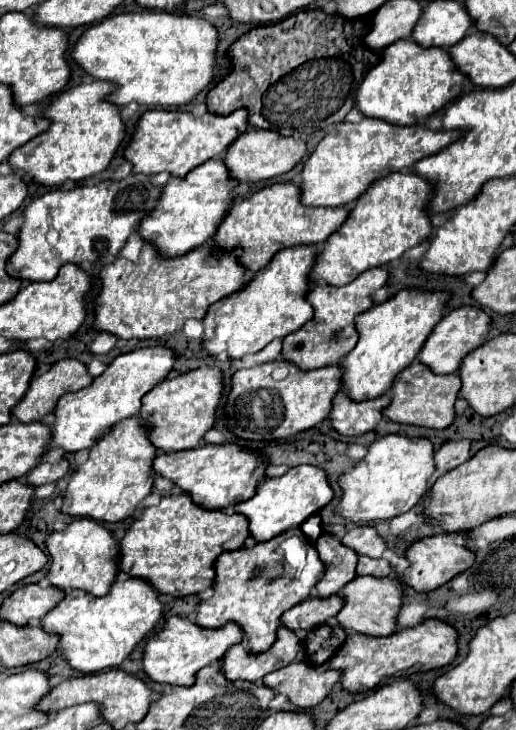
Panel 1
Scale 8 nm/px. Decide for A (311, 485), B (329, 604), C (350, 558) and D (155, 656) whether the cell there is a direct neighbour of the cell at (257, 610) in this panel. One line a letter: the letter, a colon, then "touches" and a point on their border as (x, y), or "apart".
A: touches (265, 540)
B: touches (293, 606)
C: touches (322, 575)
D: touches (222, 625)

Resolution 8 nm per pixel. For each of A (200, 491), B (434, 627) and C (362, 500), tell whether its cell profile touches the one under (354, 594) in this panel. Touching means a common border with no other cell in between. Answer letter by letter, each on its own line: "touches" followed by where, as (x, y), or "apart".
A: apart
B: touches (373, 635)
C: apart

